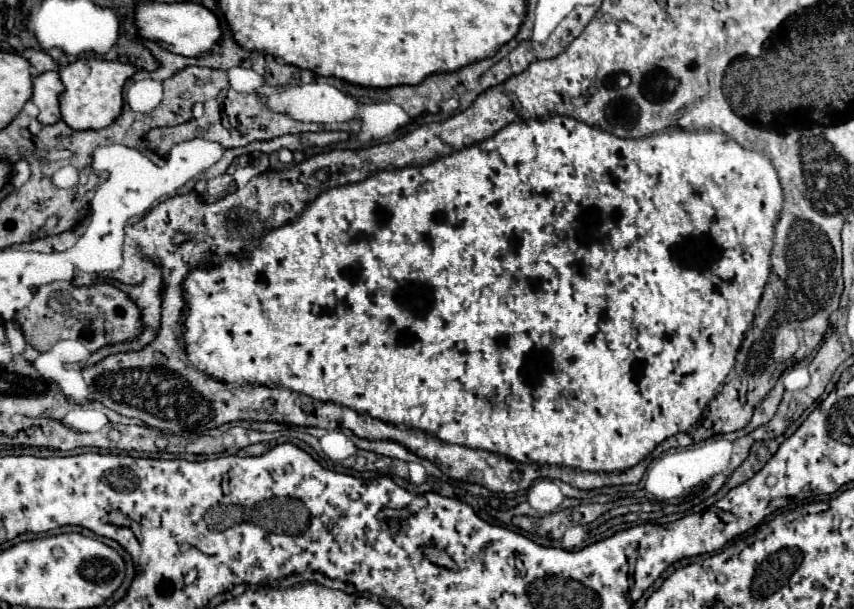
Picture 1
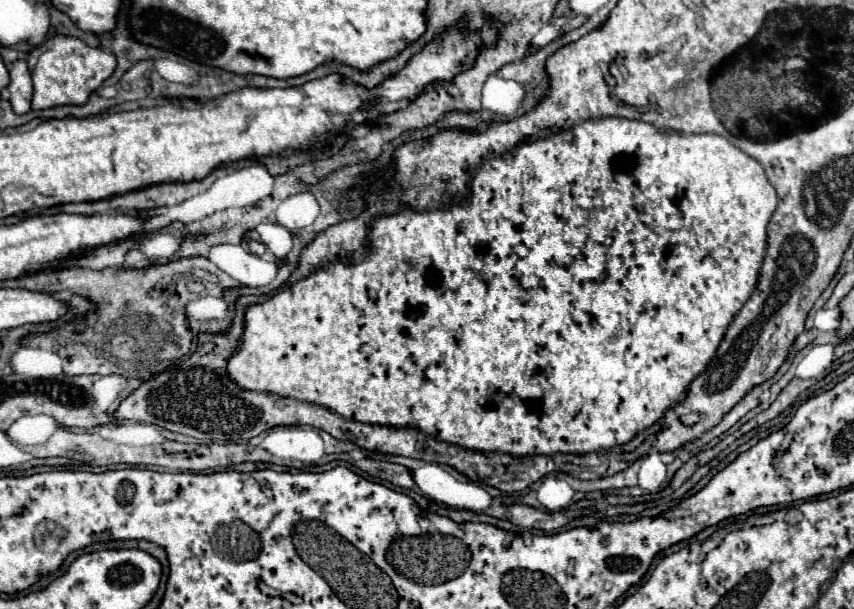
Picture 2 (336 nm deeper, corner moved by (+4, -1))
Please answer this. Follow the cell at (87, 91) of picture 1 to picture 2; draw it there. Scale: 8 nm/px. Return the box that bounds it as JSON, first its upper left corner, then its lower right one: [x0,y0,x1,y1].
[28,35,116,109]

